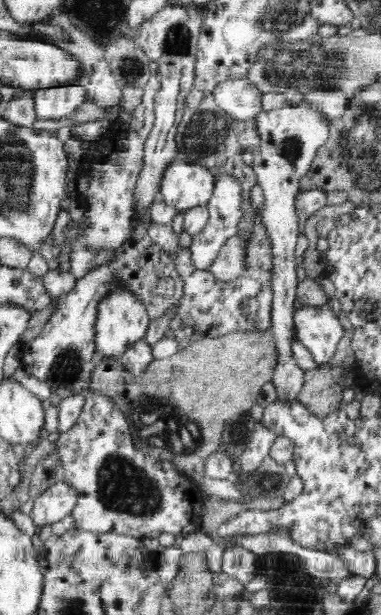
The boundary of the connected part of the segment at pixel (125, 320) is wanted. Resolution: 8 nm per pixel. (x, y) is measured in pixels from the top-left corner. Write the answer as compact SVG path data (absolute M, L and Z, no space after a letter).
M114 290L98 306L95 346L100 358L122 357L132 346L145 340L151 319L146 307L129 290Z

